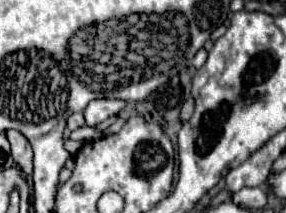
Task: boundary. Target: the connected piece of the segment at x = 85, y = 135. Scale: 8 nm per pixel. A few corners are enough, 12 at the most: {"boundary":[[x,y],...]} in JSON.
{"boundary":[[79,127],[71,139],[81,143],[97,141],[103,133],[93,127]]}

